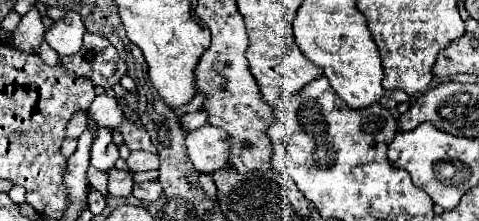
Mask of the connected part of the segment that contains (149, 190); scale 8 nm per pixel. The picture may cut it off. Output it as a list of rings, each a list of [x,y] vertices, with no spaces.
[[[150,180],[150,182],[142,182],[142,184],[134,184],[132,194],[138,200],[146,200],[146,202],[154,202],[158,200],[158,196],[162,194],[162,186],[158,180]]]

